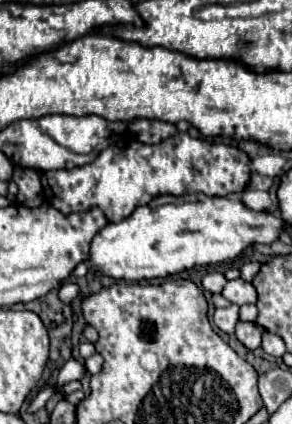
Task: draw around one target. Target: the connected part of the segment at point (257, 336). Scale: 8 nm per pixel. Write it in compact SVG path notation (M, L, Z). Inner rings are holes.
M239 321L237 323L237 329L235 329L235 335L237 339L247 347L247 349L257 349L261 347L261 335L263 335L263 327L259 327L257 323L243 323Z

